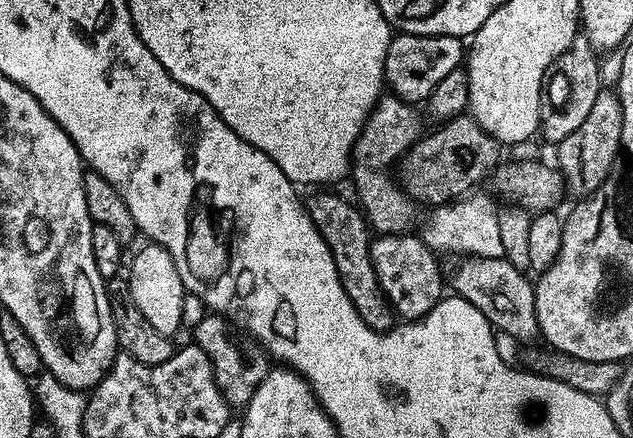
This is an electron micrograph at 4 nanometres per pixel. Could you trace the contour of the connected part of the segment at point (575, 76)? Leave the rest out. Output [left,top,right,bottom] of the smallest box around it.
[540,36,603,144]

